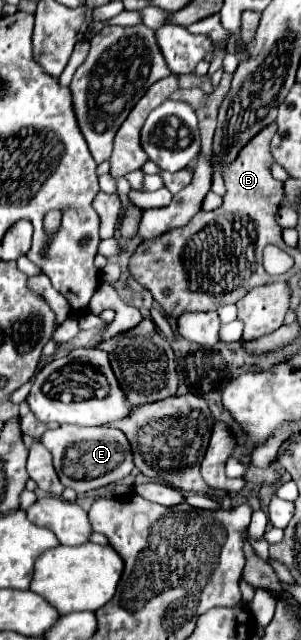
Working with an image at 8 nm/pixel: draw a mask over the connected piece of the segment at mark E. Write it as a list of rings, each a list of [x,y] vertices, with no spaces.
[[[61,425],[59,429],[45,431],[41,437],[45,449],[53,455],[55,471],[65,487],[77,493],[87,493],[111,483],[123,481],[133,469],[133,453],[127,437],[119,429],[107,427],[77,427]]]

